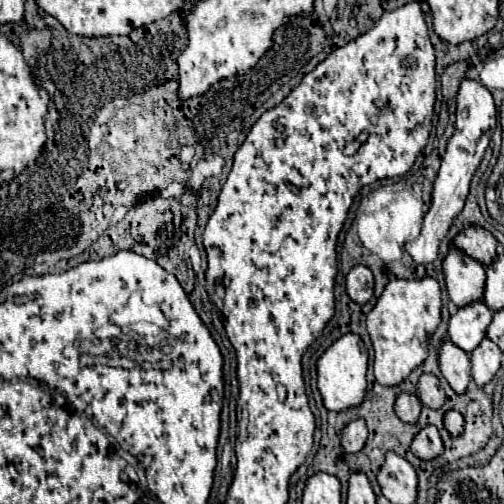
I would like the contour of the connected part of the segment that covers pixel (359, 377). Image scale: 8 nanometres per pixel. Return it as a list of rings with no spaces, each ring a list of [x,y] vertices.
[[[354,333],[342,335],[332,343],[326,353],[318,359],[318,389],[328,411],[346,411],[358,407],[366,399],[366,369],[368,369],[368,351],[364,351],[362,341]]]

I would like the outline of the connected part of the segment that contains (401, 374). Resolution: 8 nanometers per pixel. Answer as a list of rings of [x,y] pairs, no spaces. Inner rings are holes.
[[[424,277],[420,281],[396,279],[386,285],[382,297],[366,319],[368,335],[374,345],[374,375],[380,385],[400,385],[416,367],[426,361],[428,341],[440,325],[440,313],[440,287],[432,277]]]

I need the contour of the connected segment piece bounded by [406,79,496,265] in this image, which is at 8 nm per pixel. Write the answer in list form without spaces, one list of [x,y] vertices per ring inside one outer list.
[[[464,79],[458,91],[458,109],[456,109],[456,131],[452,139],[448,141],[446,153],[442,157],[442,167],[438,171],[438,177],[434,181],[434,193],[432,193],[432,205],[422,221],[420,237],[414,243],[406,245],[406,251],[412,255],[416,265],[428,265],[436,261],[440,241],[448,235],[448,229],[452,221],[458,217],[458,213],[464,207],[464,201],[470,193],[470,181],[488,149],[490,135],[496,127],[496,107],[490,91],[472,79]]]

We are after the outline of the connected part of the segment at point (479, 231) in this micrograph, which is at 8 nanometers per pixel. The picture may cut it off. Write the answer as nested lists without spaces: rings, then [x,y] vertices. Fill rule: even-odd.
[[[468,227],[464,229],[456,239],[454,239],[454,247],[464,251],[468,257],[480,261],[484,267],[490,265],[490,261],[494,261],[496,257],[496,247],[498,241],[494,239],[492,233],[484,231],[482,227]]]

